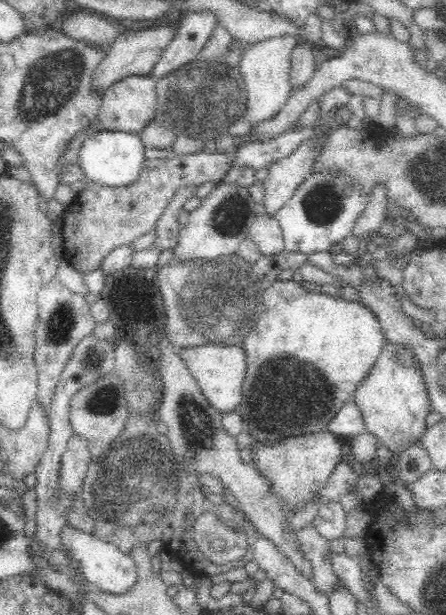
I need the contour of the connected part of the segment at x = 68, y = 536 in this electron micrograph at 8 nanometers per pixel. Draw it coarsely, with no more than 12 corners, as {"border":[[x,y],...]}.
{"border":[[67,524],[59,544],[108,596],[137,581],[134,557]]}

